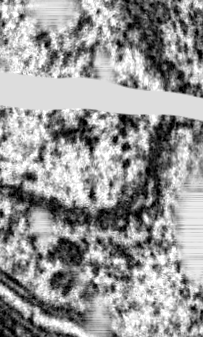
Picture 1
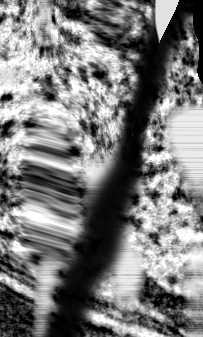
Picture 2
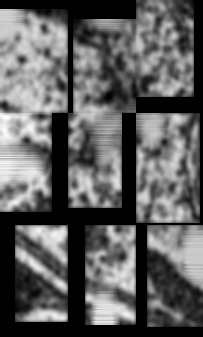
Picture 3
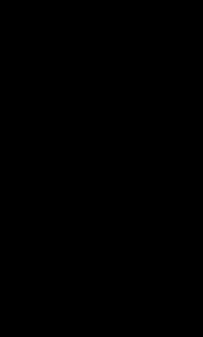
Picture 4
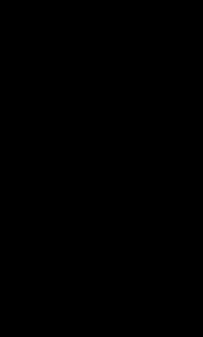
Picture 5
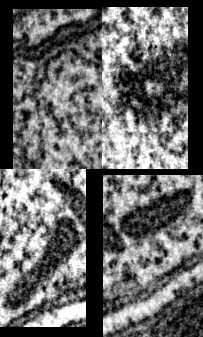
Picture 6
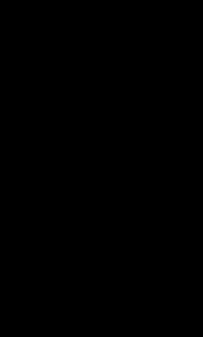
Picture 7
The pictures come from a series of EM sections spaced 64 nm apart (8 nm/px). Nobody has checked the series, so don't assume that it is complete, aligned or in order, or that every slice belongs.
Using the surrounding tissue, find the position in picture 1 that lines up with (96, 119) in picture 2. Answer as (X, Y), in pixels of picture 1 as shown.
(78, 122)

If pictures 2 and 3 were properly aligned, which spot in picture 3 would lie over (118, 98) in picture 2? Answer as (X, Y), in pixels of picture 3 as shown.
(116, 108)

